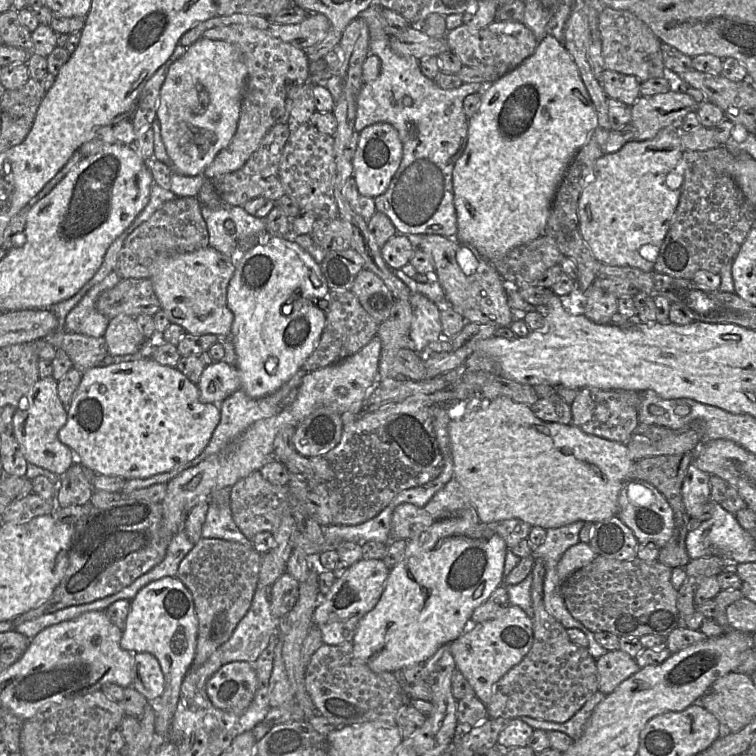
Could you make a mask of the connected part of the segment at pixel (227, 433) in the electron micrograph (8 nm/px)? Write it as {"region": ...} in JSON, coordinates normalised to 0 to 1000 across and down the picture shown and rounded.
{"region":[[[396,489],[370,515],[368,515],[366,517],[357,522],[341,528],[329,525],[321,515],[316,513],[291,534],[292,552],[290,561],[282,570],[276,587],[262,604],[243,614],[237,615],[222,624],[206,627],[194,632],[176,632],[172,635],[167,635],[159,651],[167,655],[177,648],[192,646],[202,640],[221,639],[224,635],[226,635],[243,622],[261,615],[262,612],[271,608],[279,602],[290,599],[298,591],[300,591],[307,583],[315,579],[321,571],[324,571],[335,560],[337,560],[341,556],[357,553],[368,548],[376,538],[382,536],[390,526],[390,520],[396,509],[398,508],[401,499],[405,495],[406,492]]]}

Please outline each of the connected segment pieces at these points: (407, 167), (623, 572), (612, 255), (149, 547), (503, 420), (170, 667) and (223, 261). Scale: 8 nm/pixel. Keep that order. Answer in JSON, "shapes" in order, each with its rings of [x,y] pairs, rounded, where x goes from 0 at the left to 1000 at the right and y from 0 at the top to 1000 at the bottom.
{"shapes":[[[[496,3],[475,20],[487,33],[489,71],[501,75],[504,93],[495,107],[481,110],[478,118],[468,169],[476,175],[497,163],[517,164],[528,176],[533,206],[513,250],[495,262],[497,279],[517,291],[526,310],[602,315],[606,300],[598,230],[619,183],[619,156],[612,134],[622,124],[638,124],[643,111],[611,110],[599,118],[581,115],[557,95],[554,79],[529,74],[519,66],[516,49],[505,32],[505,11]]],[[[788,735],[780,745],[758,757],[742,774],[742,787],[754,812],[786,837],[807,836],[819,843],[847,844],[853,840],[882,843],[898,829],[896,780],[888,771],[889,751],[872,742],[840,739],[820,742]]],[[[880,169],[854,187],[835,185],[820,198],[799,204],[788,212],[782,234],[765,266],[765,303],[794,349],[843,354],[851,360],[865,356],[873,327],[886,302],[905,245],[905,200],[901,175]]],[[[161,659],[138,671],[119,671],[115,681],[98,694],[90,745],[67,788],[50,803],[16,820],[22,829],[60,812],[149,787],[200,754],[218,737],[230,706],[214,694],[212,664]]],[[[661,524],[652,530],[643,541],[618,546],[610,554],[595,556],[593,561],[595,579],[595,595],[599,607],[599,632],[614,646],[619,660],[627,672],[632,688],[647,693],[661,688],[688,687],[704,697],[718,700],[738,698],[762,689],[791,692],[819,679],[817,659],[820,648],[835,635],[836,616],[840,610],[835,606],[828,589],[815,583],[778,574],[757,561],[725,560],[710,553],[702,544],[702,538],[679,530],[669,524]]],[[[218,762],[188,776],[172,799],[159,854],[173,864],[194,862],[208,870],[217,893],[218,910],[213,922],[197,929],[206,943],[206,971],[225,979],[239,905],[254,881],[259,862],[262,820],[255,790],[234,763]]],[[[276,325],[209,340],[201,352],[198,372],[225,426],[254,443],[306,446],[310,417],[300,405],[300,380],[311,358],[311,347]]]]}

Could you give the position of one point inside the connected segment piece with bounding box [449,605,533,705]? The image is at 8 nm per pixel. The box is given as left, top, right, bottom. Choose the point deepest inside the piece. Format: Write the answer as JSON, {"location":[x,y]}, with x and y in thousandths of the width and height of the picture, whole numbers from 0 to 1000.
{"location":[640,864]}

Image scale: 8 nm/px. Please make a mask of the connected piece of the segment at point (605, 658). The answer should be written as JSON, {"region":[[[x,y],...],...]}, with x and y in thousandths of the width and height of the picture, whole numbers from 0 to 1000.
{"region":[[[808,860],[788,873],[792,913],[804,919],[825,899],[847,886],[840,872],[821,860]]]}

